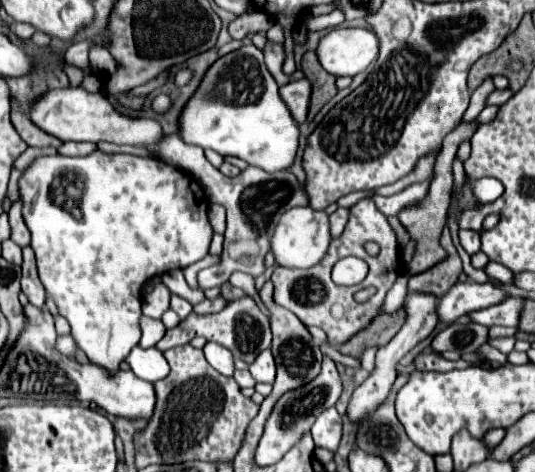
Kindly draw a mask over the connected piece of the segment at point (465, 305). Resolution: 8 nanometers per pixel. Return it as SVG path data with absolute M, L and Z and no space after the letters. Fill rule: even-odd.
M456 283L450 293L438 301L438 317L446 323L452 323L460 315L498 305L508 297L510 295L494 283Z

